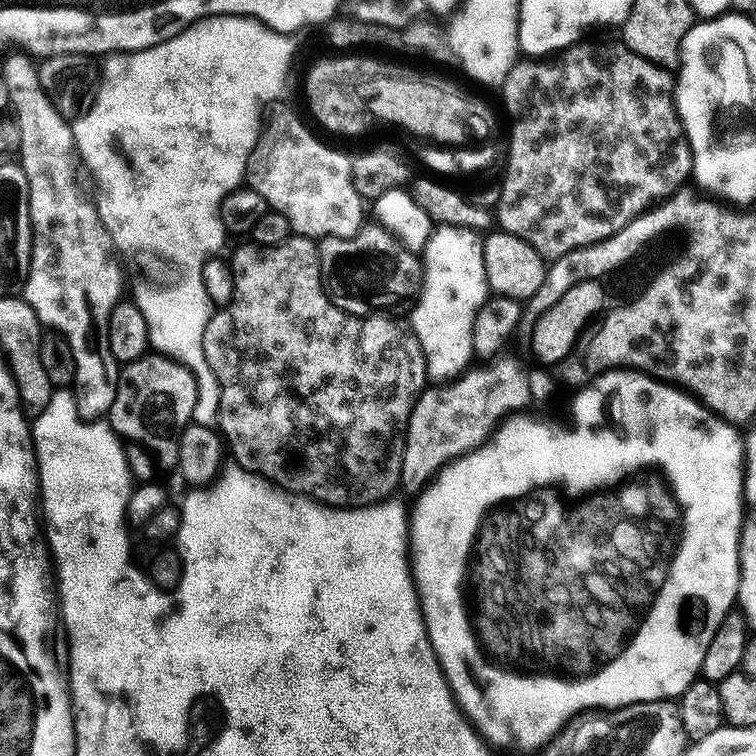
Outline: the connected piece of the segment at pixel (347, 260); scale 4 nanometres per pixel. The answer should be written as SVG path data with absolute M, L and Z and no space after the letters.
M365 223L353 237L326 236L318 246L323 288L333 303L352 316L364 318L373 311L372 307L386 308L402 300L411 301L424 282L421 257L380 223Z

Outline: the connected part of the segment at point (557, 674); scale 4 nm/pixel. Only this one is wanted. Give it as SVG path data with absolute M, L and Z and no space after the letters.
M613 370L601 373L595 379L579 389L572 400L572 416L576 419L576 425L572 432L559 432L548 424L539 424L531 420L525 414L516 414L505 419L492 433L490 439L481 444L475 452L468 452L459 460L447 464L433 477L432 483L419 493L418 504L410 514L410 563L412 566L412 578L416 582L416 595L420 597L420 613L424 615L424 625L428 631L428 637L432 643L434 654L440 663L440 669L444 671L444 677L448 683L448 689L461 712L468 718L468 723L480 733L481 737L489 745L500 748L536 748L543 749L546 744L573 717L589 710L617 709L621 705L642 703L644 701L668 702L673 698L679 698L701 675L701 666L706 655L706 648L710 640L714 638L724 620L729 619L728 612L737 603L737 592L739 590L739 544L740 531L746 517L746 501L744 498L744 445L745 441L738 433L730 432L731 425L727 419L717 417L708 408L695 404L696 400L692 395L679 387L663 382L657 382L645 374L633 374L628 370Z

